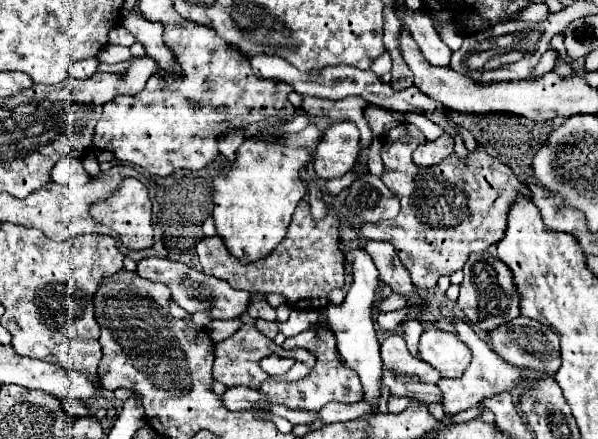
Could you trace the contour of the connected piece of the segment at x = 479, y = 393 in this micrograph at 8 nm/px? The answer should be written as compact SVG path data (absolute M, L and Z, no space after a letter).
M452 318L452 324L456 328L456 336L470 348L472 362L468 364L466 372L458 380L440 380L438 382L438 388L444 394L444 410L446 410L448 416L458 414L462 410L468 410L472 406L478 406L480 400L490 398L498 392L510 392L510 390L518 388L522 382L526 382L526 376L522 376L522 370L516 368L516 366L510 366L508 362L498 358L496 352L492 352L486 346L486 342L476 336L476 332L470 328L468 322L464 322L462 318Z

